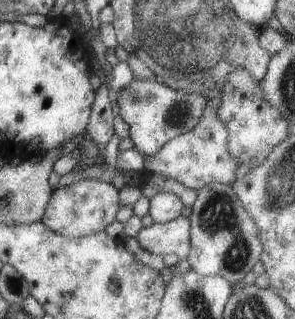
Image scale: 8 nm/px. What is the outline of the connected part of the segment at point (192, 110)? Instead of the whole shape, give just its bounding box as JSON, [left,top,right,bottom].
[117,78,207,157]

